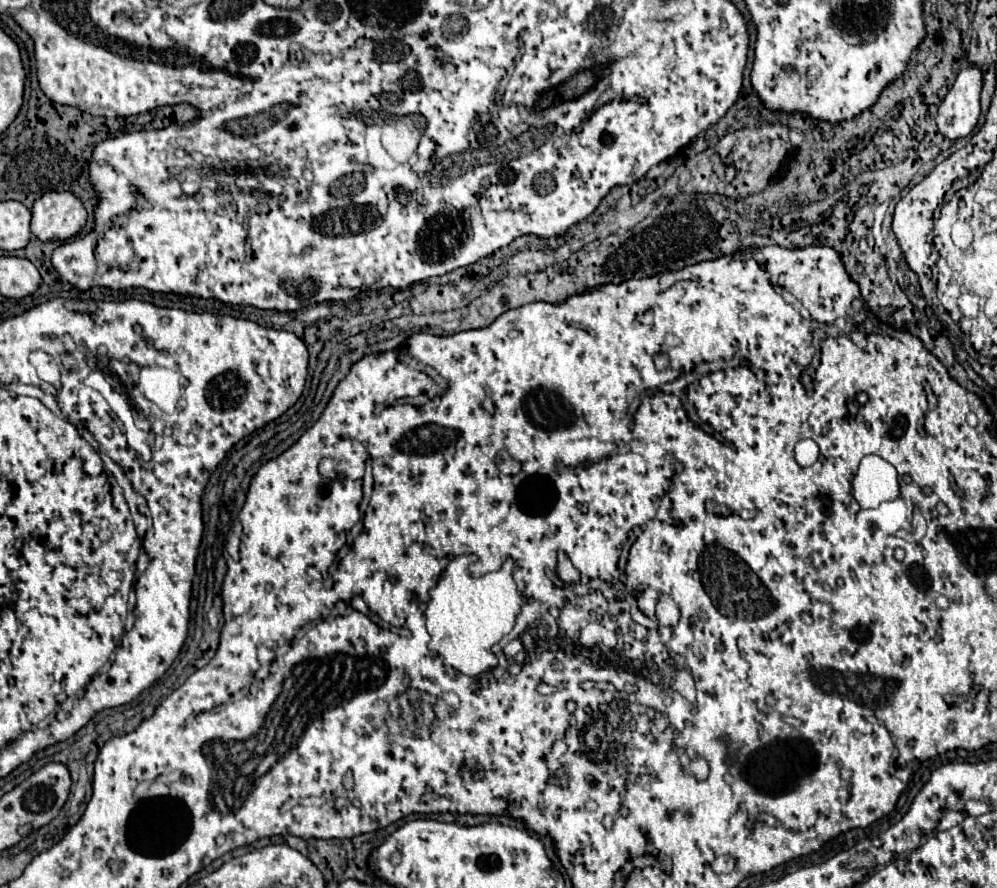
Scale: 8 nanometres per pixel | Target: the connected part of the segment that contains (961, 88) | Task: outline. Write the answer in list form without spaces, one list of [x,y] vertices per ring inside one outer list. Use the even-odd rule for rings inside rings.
[[[973,64],[959,72],[953,88],[947,92],[937,114],[937,128],[945,138],[965,138],[977,126],[981,84],[981,72],[977,72]]]

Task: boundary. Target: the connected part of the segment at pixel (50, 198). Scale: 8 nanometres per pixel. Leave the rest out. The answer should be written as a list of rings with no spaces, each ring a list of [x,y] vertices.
[[[49,192],[35,200],[31,232],[39,240],[67,240],[87,224],[87,210],[73,192]]]

